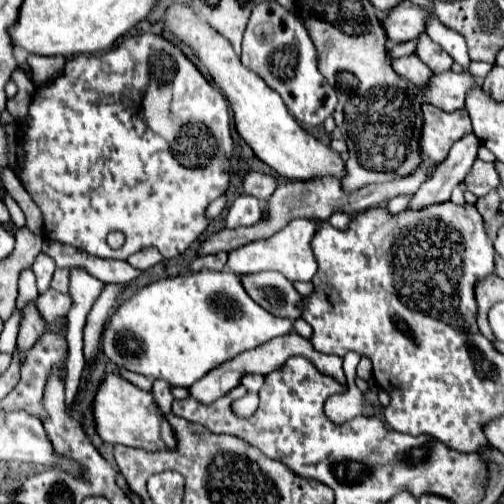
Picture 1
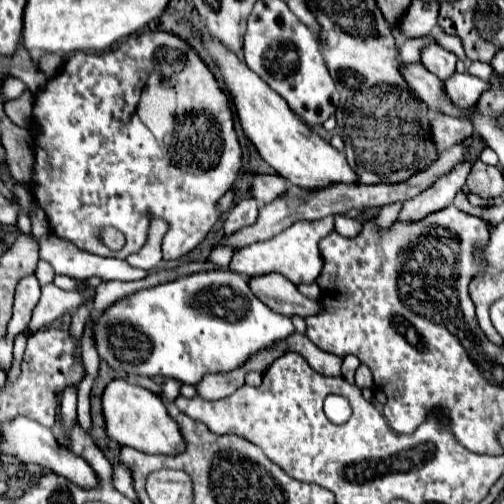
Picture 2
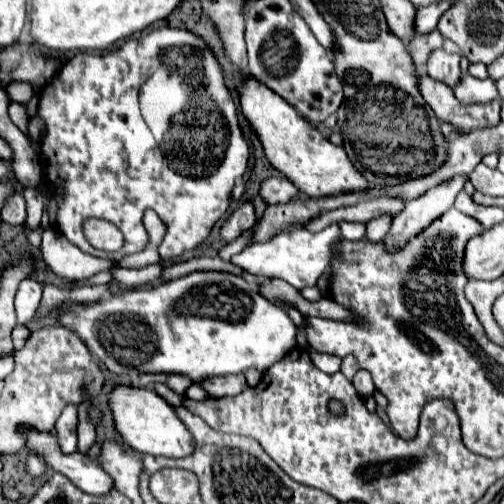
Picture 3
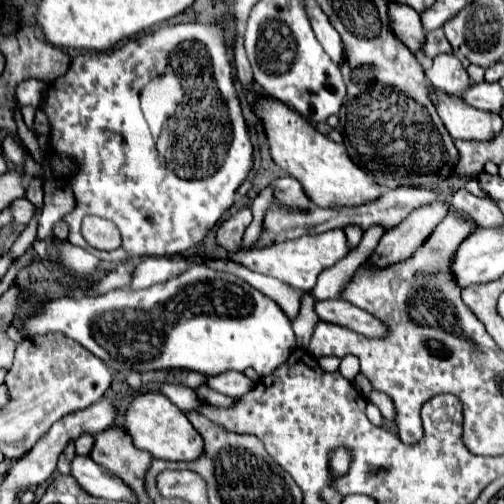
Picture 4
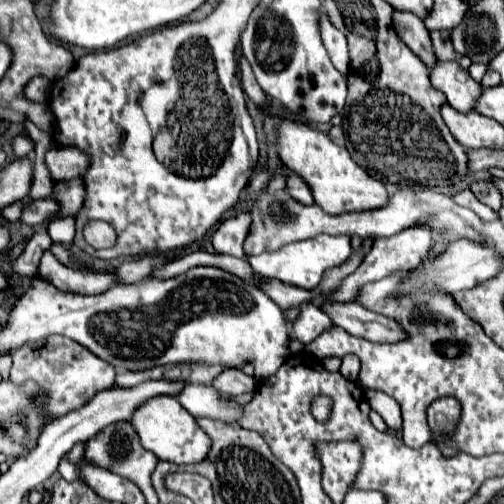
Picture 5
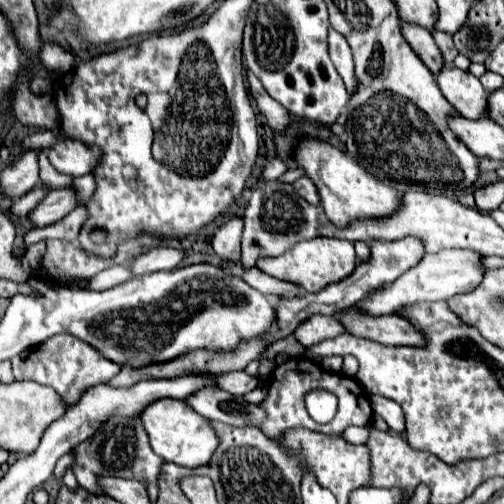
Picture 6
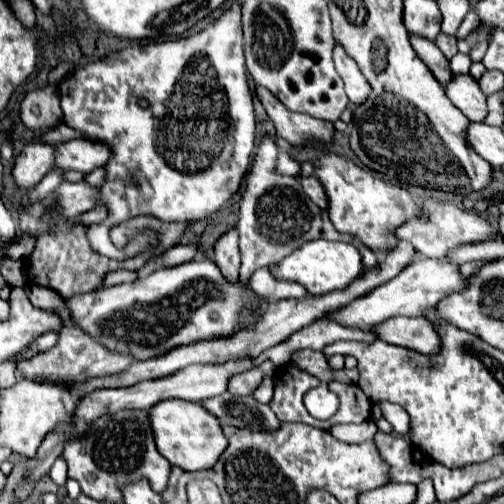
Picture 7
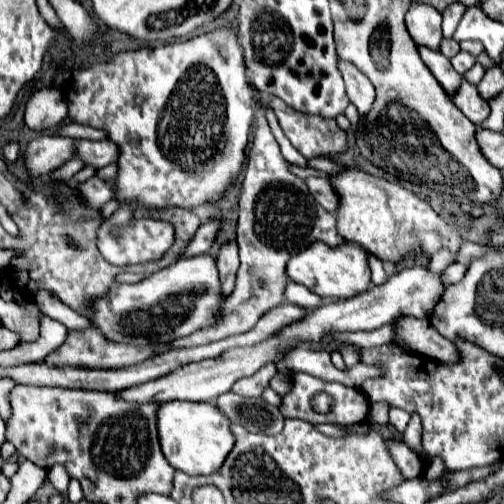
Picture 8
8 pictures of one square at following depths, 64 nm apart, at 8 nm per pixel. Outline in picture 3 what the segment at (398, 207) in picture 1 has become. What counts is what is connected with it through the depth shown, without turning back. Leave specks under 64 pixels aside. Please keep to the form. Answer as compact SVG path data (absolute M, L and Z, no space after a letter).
M380 216L380 220L372 220L366 224L366 240L368 242L380 242L386 234L388 234L388 228L390 228L390 222L388 216Z

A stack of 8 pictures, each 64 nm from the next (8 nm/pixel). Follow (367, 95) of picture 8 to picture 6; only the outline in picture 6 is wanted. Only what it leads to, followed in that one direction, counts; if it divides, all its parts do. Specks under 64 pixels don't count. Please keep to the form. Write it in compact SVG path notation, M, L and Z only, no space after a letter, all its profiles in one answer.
M330 30L328 44L330 44L330 58L332 58L338 74L342 76L348 94L354 94L356 88L358 88L358 80L356 80L356 74L354 74L354 62L352 62L348 42L338 32Z

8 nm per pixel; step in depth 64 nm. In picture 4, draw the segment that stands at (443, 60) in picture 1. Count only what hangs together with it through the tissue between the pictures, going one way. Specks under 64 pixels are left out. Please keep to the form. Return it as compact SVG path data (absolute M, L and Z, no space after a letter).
M454 54L436 56L432 66L426 70L426 78L436 90L456 96L458 100L462 100L464 92L472 86L468 72L464 70L462 62Z

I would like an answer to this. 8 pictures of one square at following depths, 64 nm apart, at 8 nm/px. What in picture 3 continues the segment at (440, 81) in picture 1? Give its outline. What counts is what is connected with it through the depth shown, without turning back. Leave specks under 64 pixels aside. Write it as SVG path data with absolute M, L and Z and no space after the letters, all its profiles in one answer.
M464 76L464 80L454 88L454 94L462 104L488 104L500 98L494 80L478 80L472 76Z

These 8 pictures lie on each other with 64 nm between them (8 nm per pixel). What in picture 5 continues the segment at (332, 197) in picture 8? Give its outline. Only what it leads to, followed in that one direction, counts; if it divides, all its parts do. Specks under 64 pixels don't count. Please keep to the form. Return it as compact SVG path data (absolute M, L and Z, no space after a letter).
M292 174L288 176L288 186L286 186L286 192L290 196L296 196L296 200L300 200L302 204L314 204L314 196L310 192L310 186L298 176L298 174Z

